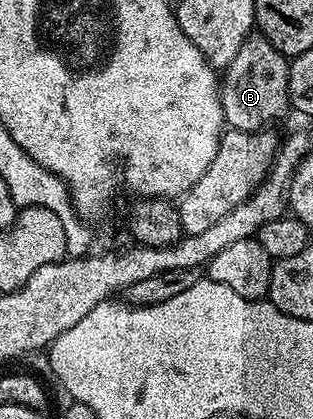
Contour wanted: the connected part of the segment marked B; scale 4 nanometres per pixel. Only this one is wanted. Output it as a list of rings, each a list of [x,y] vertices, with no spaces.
[[[249,35],[244,42],[238,47],[238,55],[234,55],[234,59],[230,62],[227,69],[223,70],[222,80],[220,81],[220,102],[222,103],[222,111],[224,112],[224,123],[228,129],[237,129],[238,131],[258,131],[275,126],[275,121],[283,115],[284,112],[289,112],[290,102],[288,100],[288,67],[290,61],[283,53],[269,43],[263,35]]]

